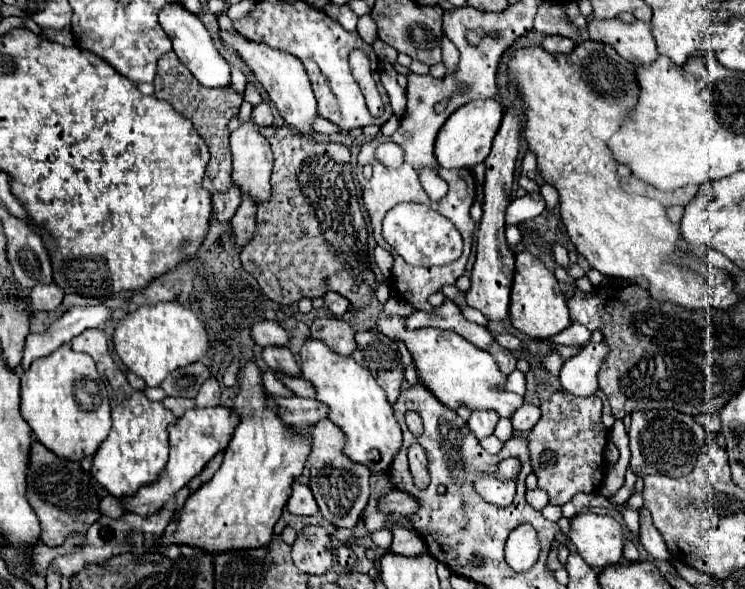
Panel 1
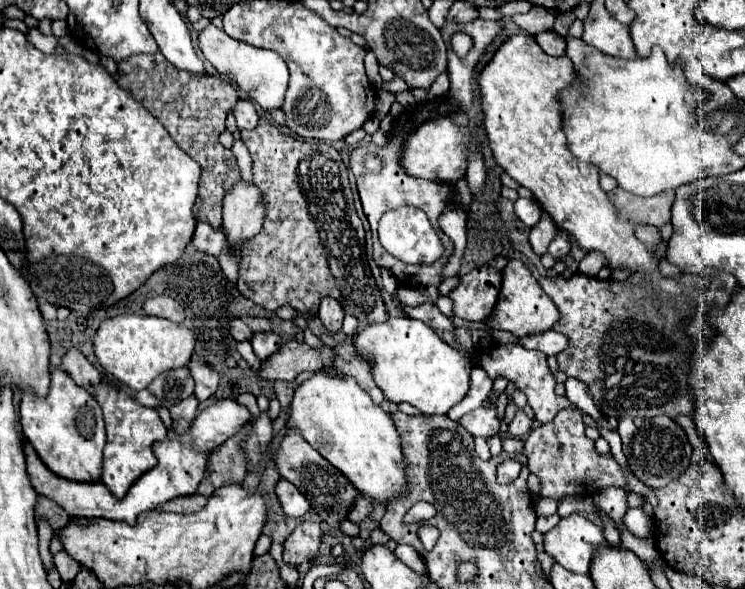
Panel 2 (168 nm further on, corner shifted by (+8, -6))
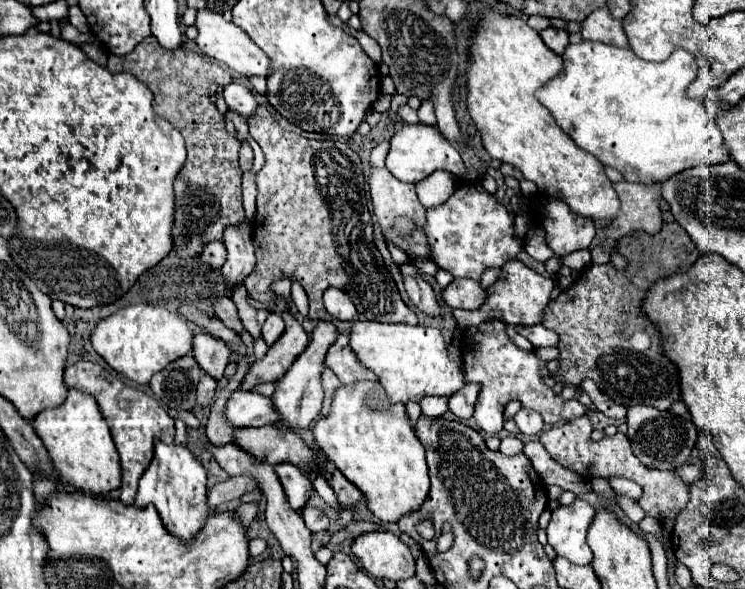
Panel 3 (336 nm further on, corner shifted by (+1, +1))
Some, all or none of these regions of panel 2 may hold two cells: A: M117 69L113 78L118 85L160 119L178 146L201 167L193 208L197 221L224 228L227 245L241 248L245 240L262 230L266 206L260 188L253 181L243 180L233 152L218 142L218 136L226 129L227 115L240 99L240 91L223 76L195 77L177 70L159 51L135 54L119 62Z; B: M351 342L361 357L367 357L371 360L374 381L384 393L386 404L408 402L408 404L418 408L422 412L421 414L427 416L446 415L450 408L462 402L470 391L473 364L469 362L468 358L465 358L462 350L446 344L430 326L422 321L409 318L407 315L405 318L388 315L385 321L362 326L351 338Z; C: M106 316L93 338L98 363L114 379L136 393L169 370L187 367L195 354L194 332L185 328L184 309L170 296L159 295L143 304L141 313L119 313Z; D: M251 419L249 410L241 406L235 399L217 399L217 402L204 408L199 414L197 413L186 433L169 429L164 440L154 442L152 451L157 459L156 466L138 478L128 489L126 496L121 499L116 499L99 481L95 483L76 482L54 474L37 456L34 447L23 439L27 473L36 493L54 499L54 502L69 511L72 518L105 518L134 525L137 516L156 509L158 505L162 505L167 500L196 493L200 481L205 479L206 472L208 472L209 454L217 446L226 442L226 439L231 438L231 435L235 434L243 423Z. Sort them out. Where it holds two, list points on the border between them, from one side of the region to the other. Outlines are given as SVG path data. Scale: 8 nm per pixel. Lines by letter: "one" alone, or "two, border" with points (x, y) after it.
A: two, border (240, 176), (226, 189), (222, 198), (221, 227)
B: one
C: two, border (142, 312), (163, 316), (182, 323)
D: one

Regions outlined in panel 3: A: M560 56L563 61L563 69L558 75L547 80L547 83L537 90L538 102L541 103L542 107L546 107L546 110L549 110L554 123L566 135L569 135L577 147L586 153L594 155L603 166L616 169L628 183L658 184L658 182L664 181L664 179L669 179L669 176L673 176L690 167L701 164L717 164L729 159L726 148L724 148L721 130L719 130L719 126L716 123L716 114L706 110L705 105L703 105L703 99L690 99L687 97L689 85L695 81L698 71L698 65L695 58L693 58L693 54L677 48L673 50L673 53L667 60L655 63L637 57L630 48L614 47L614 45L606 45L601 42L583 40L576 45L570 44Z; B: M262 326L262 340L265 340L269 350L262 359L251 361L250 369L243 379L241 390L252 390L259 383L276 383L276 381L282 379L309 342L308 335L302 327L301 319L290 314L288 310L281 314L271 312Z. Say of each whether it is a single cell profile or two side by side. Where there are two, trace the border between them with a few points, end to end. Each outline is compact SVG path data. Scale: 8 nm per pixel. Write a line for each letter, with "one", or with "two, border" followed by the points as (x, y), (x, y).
A: one
B: two, border (281, 314), (280, 317), (284, 322), (283, 332), (270, 346)

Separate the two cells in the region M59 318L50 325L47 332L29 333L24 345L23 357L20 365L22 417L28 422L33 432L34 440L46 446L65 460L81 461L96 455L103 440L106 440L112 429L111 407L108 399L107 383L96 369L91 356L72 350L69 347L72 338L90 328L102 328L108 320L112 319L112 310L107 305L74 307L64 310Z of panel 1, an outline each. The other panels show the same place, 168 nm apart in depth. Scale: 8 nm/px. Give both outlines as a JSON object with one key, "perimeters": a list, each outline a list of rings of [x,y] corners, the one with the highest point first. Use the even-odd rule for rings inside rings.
{"perimeters":[[[[107,305],[74,307],[64,310],[59,318],[50,325],[47,332],[29,333],[24,345],[20,372],[27,371],[34,359],[49,356],[52,351],[58,350],[62,345],[69,344],[84,330],[102,328],[108,320],[112,319],[112,310]]],[[[64,344],[49,356],[34,359],[27,371],[20,372],[20,377],[20,411],[33,432],[34,440],[65,460],[81,461],[83,458],[95,456],[110,433],[113,422],[107,383],[98,373],[93,358],[83,352],[72,350],[69,344]]]]}

